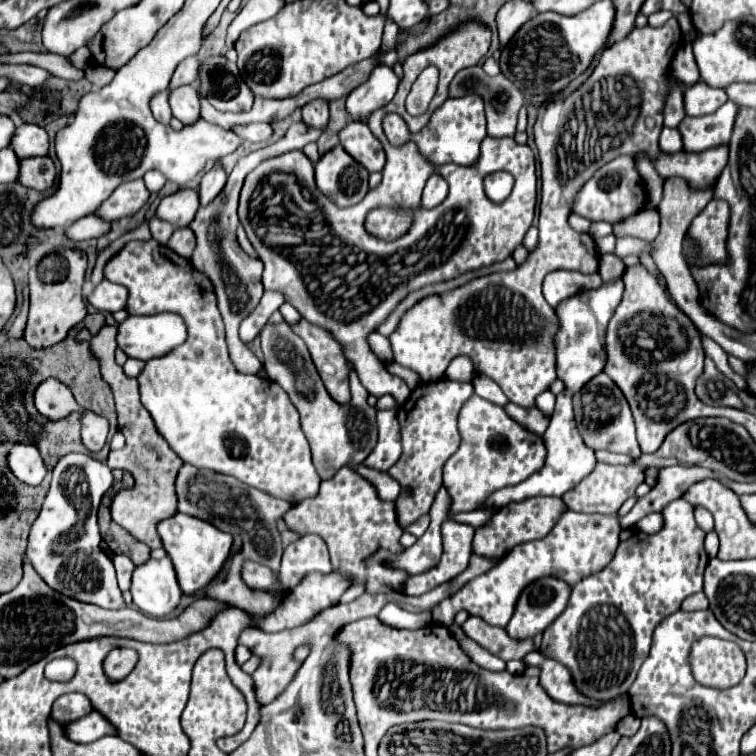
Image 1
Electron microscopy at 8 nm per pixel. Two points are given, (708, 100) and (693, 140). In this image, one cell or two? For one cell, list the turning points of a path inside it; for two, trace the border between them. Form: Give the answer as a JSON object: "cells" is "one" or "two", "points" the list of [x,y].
{"cells":"two","points":[[687,116],[699,117],[704,115],[710,115],[710,113],[714,113],[714,111],[717,111],[728,100]]}

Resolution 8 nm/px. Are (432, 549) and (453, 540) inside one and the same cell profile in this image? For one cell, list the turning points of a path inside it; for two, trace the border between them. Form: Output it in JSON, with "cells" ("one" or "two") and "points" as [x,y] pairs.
{"cells":"two","points":[[411,576],[426,573],[426,571],[430,571],[440,562],[443,553],[441,526],[444,521]]}

